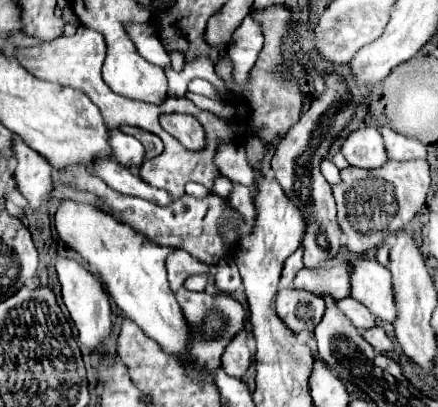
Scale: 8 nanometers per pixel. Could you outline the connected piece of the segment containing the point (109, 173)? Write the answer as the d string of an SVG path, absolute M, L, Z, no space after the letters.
M102 159L102 161L94 163L92 175L100 177L108 187L112 187L118 193L134 195L134 197L152 201L162 207L172 203L172 197L166 189L158 189L158 187L148 185L138 173L132 173L128 167L122 167L114 159Z

